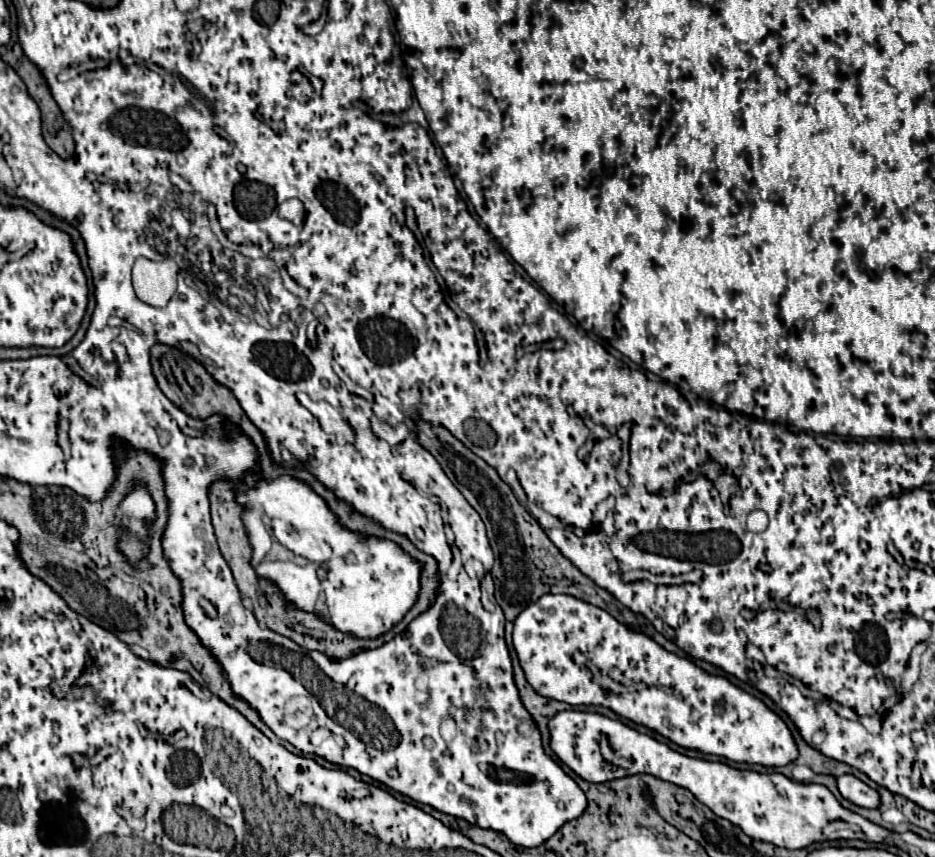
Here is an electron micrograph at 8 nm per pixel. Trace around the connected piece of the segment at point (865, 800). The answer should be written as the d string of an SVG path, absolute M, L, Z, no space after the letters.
M843 774L843 776L837 778L837 784L839 784L841 796L847 798L849 802L853 802L853 804L857 804L861 808L879 808L881 806L879 792L869 788L859 778L855 778L851 774Z

